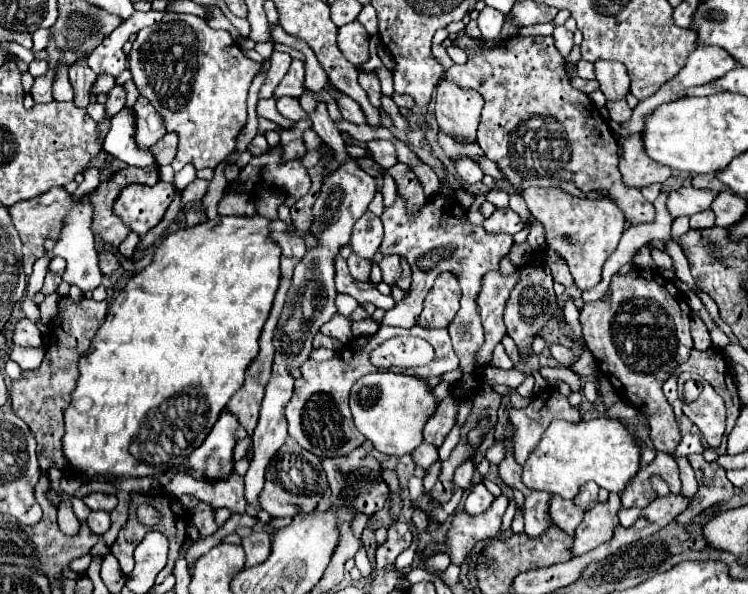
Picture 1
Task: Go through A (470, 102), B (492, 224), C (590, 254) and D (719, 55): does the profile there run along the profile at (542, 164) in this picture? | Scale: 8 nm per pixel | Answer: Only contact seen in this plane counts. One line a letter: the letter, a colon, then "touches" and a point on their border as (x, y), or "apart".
A: touches (477, 92)
B: apart
C: touches (540, 187)
D: touches (612, 130)

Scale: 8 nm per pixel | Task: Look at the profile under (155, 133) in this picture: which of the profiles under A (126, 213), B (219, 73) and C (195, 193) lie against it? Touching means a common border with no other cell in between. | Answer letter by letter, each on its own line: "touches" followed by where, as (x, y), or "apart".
A: apart
B: touches (156, 111)
C: apart

